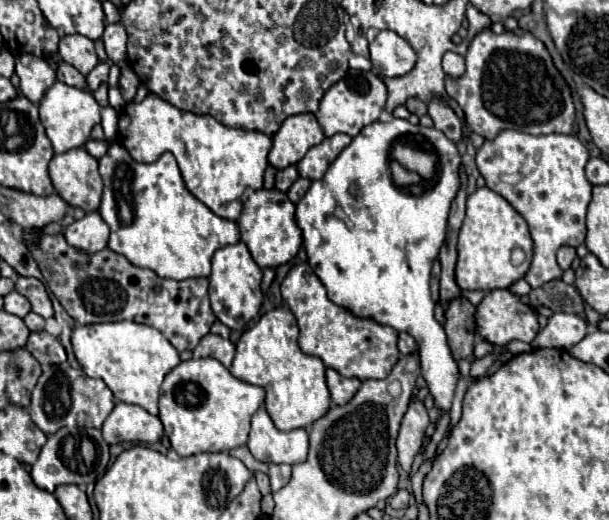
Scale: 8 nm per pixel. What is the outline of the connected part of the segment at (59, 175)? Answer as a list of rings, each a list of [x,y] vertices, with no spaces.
[[[75,148],[65,154],[55,154],[51,164],[49,164],[49,178],[53,182],[55,192],[75,208],[81,208],[85,212],[97,212],[101,204],[101,192],[103,192],[103,182],[97,170],[97,160],[85,152],[85,148]]]

